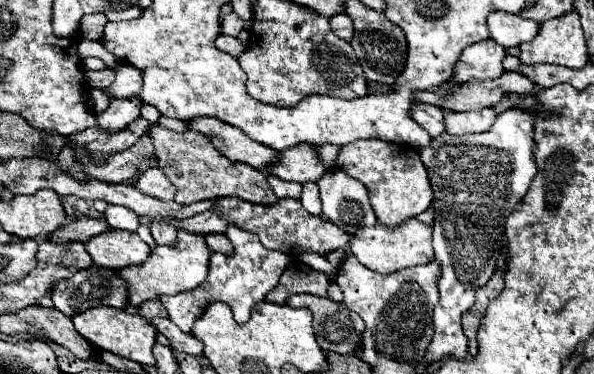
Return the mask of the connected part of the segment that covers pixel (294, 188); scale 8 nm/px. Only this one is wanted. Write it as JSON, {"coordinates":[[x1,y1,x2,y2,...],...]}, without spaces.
{"coordinates":[[267,176,269,186,273,188,275,196,279,198,299,198,301,196,301,184,299,182,285,182,277,176]]}

